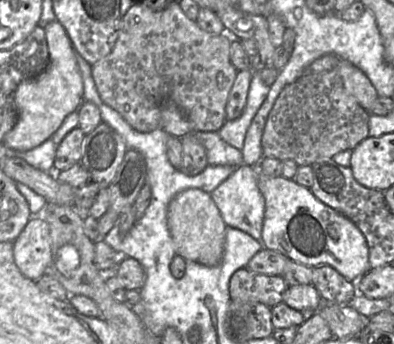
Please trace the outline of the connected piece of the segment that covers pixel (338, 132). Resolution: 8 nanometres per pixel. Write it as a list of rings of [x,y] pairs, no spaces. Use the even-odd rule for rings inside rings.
[[[337,70],[304,73],[278,95],[263,130],[264,157],[292,160],[299,166],[312,165],[335,154],[353,150],[369,136],[369,112],[349,94]]]

